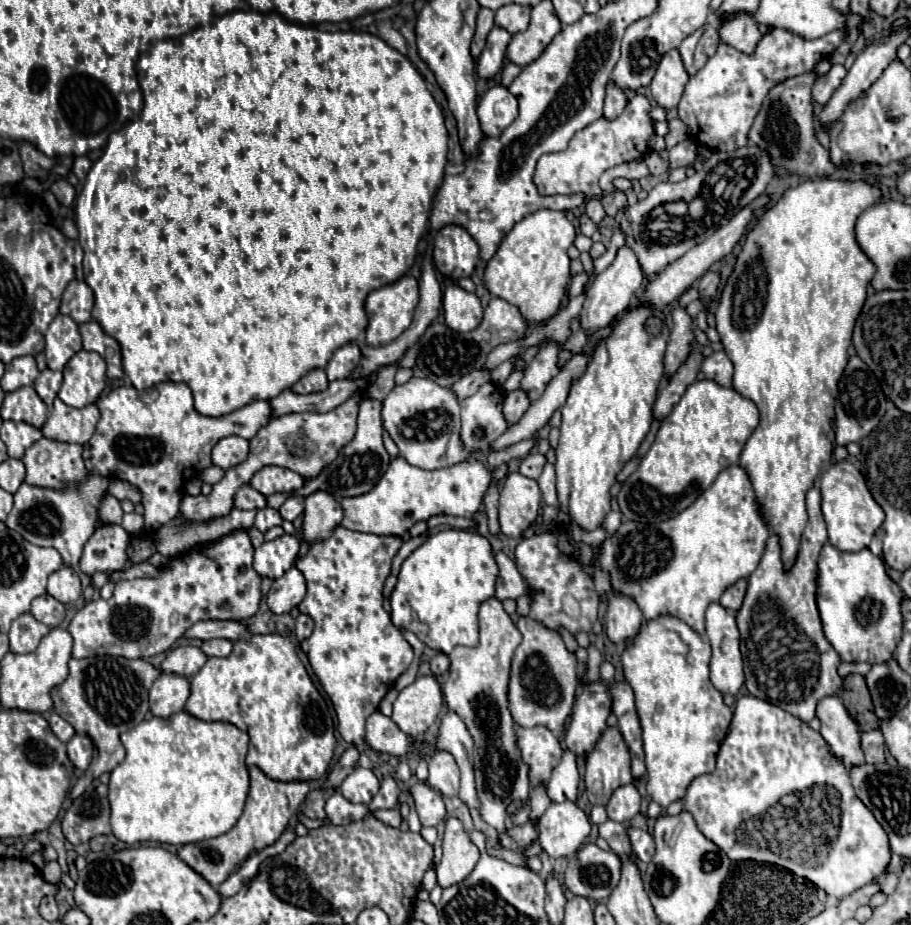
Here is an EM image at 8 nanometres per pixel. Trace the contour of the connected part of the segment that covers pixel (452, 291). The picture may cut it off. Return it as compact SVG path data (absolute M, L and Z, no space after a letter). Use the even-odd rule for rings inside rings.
M447 285L443 293L443 317L453 331L467 333L481 323L483 309L475 293L467 293L457 285Z

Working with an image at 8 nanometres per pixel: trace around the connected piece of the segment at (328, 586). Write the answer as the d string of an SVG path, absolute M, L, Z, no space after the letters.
M335 527L329 539L315 541L305 557L299 557L295 567L303 573L307 581L307 595L299 603L299 611L307 613L315 621L311 637L301 641L301 649L307 653L313 673L319 677L323 689L333 701L337 713L337 727L341 737L361 747L365 745L365 721L375 713L375 705L381 701L381 681L391 689L397 675L407 671L407 663L413 661L413 647L405 641L401 631L391 623L389 613L383 609L383 585L391 571L391 559L401 547L401 537L383 537L349 531L345 527Z

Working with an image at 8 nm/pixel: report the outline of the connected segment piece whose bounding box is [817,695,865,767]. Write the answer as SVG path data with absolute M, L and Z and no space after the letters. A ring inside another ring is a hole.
M839 695L823 697L817 703L817 717L821 721L821 735L829 743L833 755L841 757L847 767L865 763L859 747L859 727L849 717Z

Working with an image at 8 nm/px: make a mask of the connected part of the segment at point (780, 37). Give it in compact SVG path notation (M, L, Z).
M771 29L759 41L755 55L745 55L721 41L717 53L705 63L705 67L689 77L681 103L677 105L679 117L689 127L689 139L711 151L735 151L745 147L747 131L767 91L775 83L811 71L817 61L827 59L827 55L841 45L841 33L843 31L833 31L825 37L805 41L789 31Z

